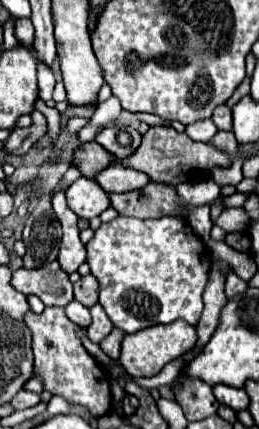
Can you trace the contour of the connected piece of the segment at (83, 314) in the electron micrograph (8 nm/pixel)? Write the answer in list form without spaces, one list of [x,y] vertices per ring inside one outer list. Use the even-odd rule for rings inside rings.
[[[69,302],[69,306],[65,306],[65,312],[67,312],[67,318],[71,320],[71,322],[75,322],[77,326],[81,326],[81,328],[89,328],[89,324],[91,324],[91,314],[89,314],[89,310],[85,308],[85,306],[81,306],[79,302]]]

